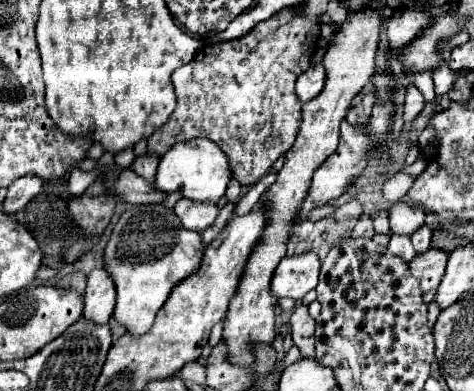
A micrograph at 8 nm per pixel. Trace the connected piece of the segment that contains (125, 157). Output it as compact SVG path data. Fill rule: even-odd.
M128 147L128 149L124 149L124 151L120 151L120 153L116 155L114 163L118 165L118 169L126 169L128 165L132 165L132 159L134 159L134 149Z

